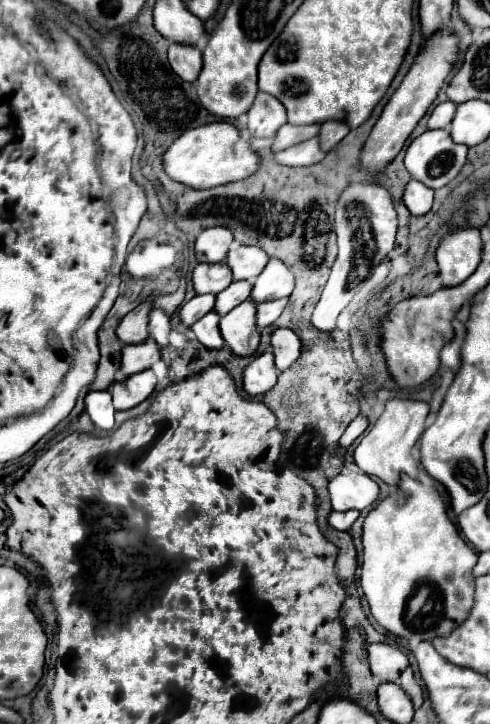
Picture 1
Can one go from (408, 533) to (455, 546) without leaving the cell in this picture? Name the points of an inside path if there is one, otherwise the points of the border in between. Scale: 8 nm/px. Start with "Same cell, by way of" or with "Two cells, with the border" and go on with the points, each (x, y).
Same cell, by way of (431, 548)

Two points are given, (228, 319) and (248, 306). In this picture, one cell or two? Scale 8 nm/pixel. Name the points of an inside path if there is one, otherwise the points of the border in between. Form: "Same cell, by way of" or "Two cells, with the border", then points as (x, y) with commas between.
Same cell, by way of (238, 312)

